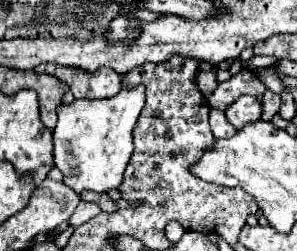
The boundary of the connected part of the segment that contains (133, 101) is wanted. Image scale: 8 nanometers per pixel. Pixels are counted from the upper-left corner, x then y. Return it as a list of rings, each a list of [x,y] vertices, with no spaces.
[[[137,85],[133,89],[121,87],[121,91],[113,99],[77,99],[69,105],[57,107],[57,127],[53,129],[53,145],[55,145],[55,165],[61,169],[63,183],[73,191],[81,193],[85,189],[105,193],[109,189],[119,187],[123,181],[123,171],[133,155],[133,127],[137,125],[139,113],[145,105],[145,85]]]

